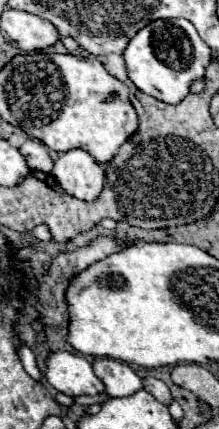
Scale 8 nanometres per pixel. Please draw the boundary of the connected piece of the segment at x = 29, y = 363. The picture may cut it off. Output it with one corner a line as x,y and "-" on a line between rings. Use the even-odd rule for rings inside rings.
18,341
18,343
16,343
16,351
18,351
18,357
20,357
20,361
22,361
26,373
28,373
30,377
34,377
34,379
40,379
42,373
40,373
40,369
38,369
36,357
34,357
34,353
30,351
30,347

